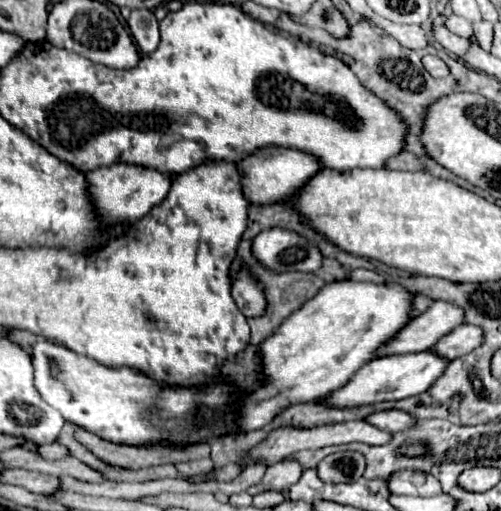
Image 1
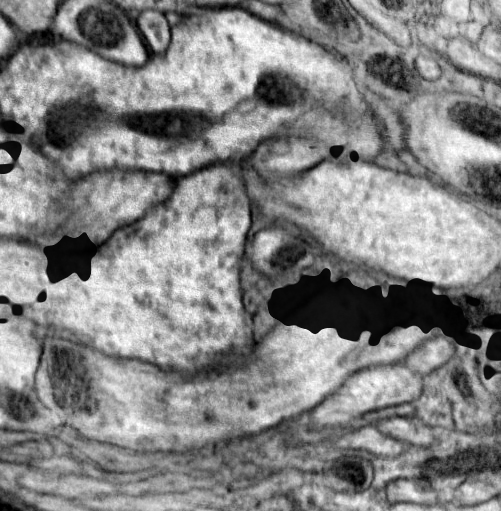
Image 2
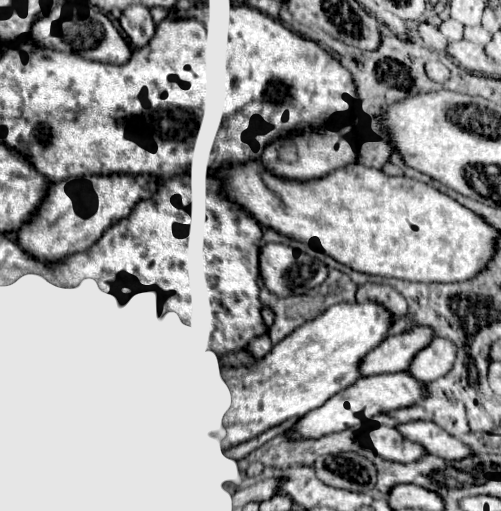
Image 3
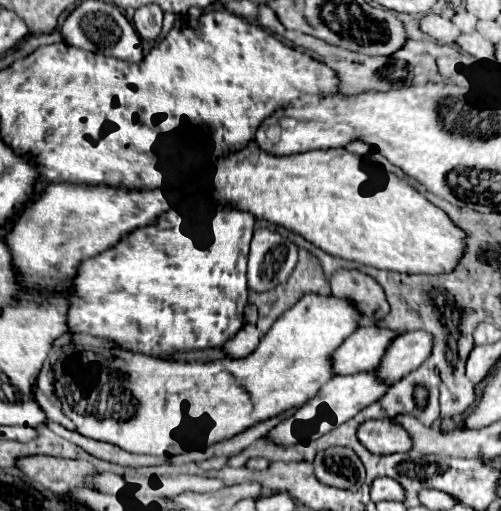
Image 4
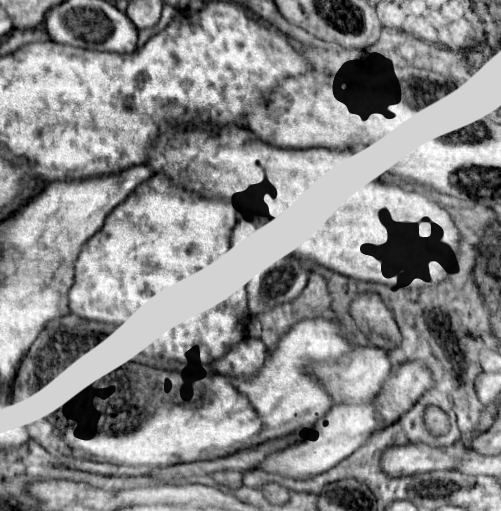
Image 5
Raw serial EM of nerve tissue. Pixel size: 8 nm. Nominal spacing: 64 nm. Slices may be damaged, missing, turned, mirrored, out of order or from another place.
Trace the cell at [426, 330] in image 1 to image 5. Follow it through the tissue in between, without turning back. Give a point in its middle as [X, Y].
[358, 380]

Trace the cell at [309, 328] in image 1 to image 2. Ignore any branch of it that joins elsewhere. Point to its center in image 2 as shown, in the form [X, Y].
[134, 404]

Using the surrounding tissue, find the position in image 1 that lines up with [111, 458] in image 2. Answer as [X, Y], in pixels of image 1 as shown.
[111, 462]

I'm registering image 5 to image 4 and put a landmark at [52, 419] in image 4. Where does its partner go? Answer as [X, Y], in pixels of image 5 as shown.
[45, 434]

